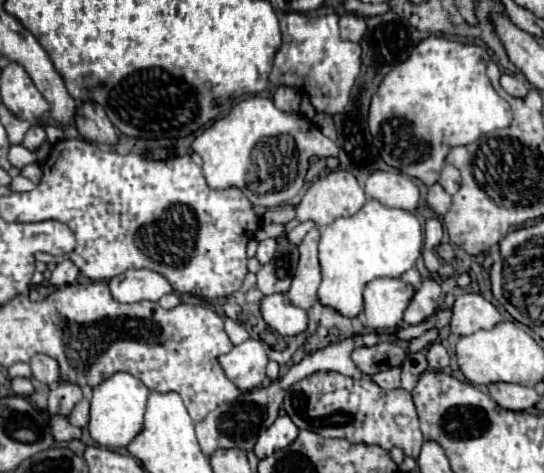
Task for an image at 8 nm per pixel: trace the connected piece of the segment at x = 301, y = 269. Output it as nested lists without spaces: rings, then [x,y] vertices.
[[[312,229],[298,245],[300,263],[294,273],[292,287],[286,293],[290,303],[298,305],[300,309],[310,309],[318,301],[316,291],[318,291],[318,285],[322,279],[322,273],[320,273],[322,269],[320,269],[320,261],[318,261],[318,237],[320,237],[318,229]]]

